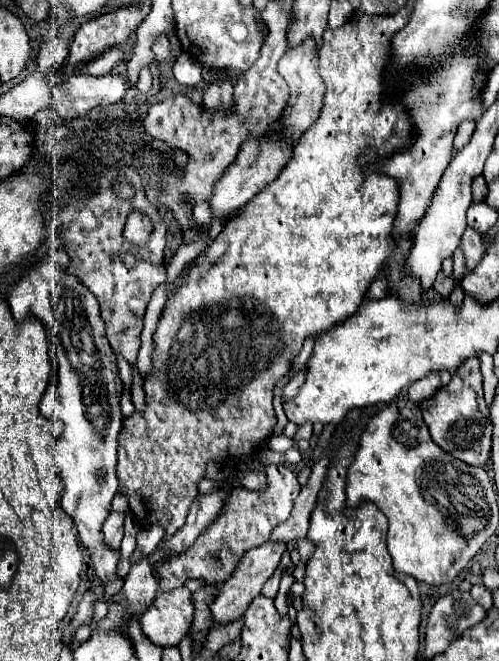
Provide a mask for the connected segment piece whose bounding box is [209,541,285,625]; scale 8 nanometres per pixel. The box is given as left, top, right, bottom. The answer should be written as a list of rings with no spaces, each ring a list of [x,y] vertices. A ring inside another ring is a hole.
[[[267,541],[261,547],[249,549],[241,561],[237,563],[237,569],[231,573],[231,577],[221,585],[217,597],[213,599],[213,603],[209,605],[215,623],[219,625],[227,625],[229,621],[235,621],[237,617],[241,617],[245,613],[245,609],[251,605],[251,601],[261,593],[263,583],[273,575],[273,571],[279,567],[281,557],[285,553],[285,543],[275,543],[275,541]]]

